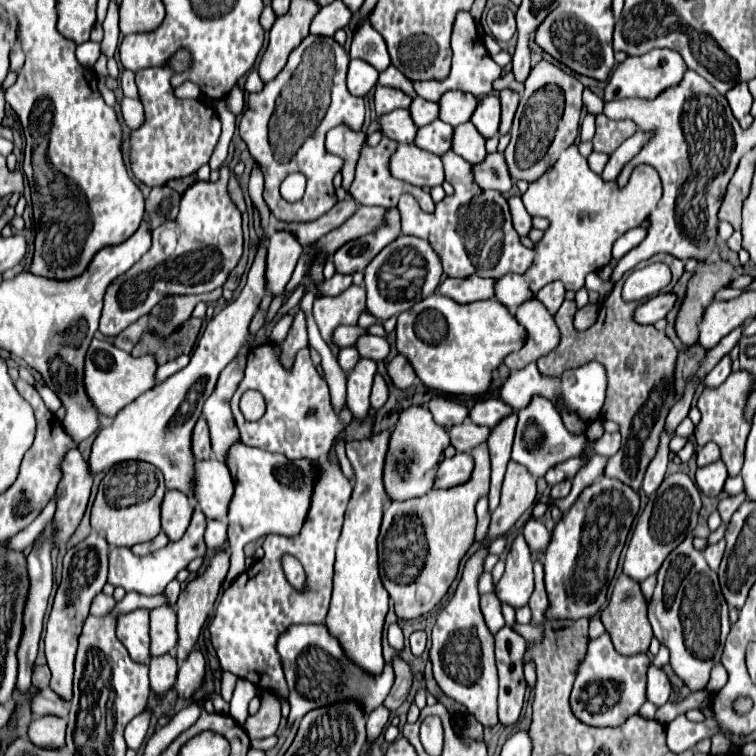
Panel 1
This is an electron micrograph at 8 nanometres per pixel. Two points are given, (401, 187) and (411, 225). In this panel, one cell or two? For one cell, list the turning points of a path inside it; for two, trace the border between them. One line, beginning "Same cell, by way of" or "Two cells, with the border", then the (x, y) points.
Two cells, with the border (397, 207), (400, 197), (403, 196), (403, 194), (412, 194), (415, 197), (415, 200), (420, 204), (420, 207), (424, 211), (430, 213), (434, 212)

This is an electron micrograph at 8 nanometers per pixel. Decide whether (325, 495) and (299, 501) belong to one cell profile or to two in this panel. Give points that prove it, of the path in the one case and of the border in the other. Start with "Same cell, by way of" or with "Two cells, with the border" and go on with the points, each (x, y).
Two cells, with the border (262, 541), (268, 535), (276, 534), (290, 538), (297, 537), (302, 532), (311, 509), (316, 481), (321, 475), (321, 471), (314, 461)

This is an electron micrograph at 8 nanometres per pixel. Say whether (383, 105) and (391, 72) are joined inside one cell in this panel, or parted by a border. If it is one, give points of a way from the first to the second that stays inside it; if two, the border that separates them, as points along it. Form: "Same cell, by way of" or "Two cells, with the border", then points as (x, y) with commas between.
Two cells, with the border (378, 84), (399, 89), (401, 92), (404, 92), (406, 93), (406, 95), (409, 95), (413, 100)

